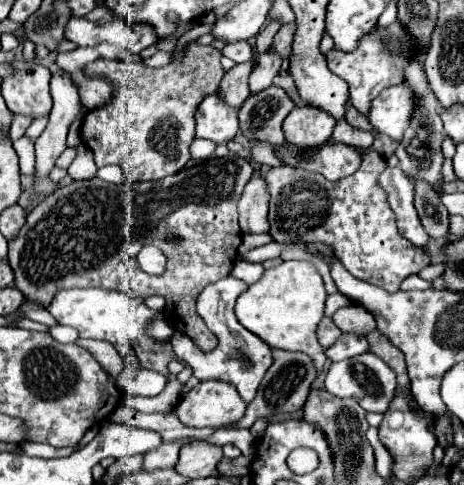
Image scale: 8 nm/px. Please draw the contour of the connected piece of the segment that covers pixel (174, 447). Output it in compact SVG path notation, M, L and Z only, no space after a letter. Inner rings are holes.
M171 441L171 443L161 443L161 447L149 451L143 461L143 469L161 469L161 467L175 467L179 461L179 449L181 441Z

